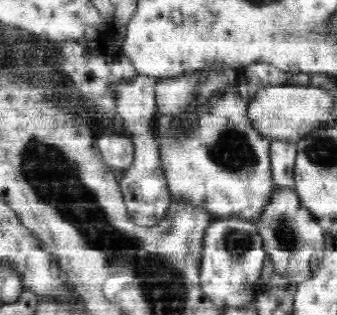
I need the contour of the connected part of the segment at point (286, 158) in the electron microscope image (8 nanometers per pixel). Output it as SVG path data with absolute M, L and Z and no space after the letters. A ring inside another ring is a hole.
M273 140L270 146L273 183L276 187L292 188L295 184L297 146L285 140Z

